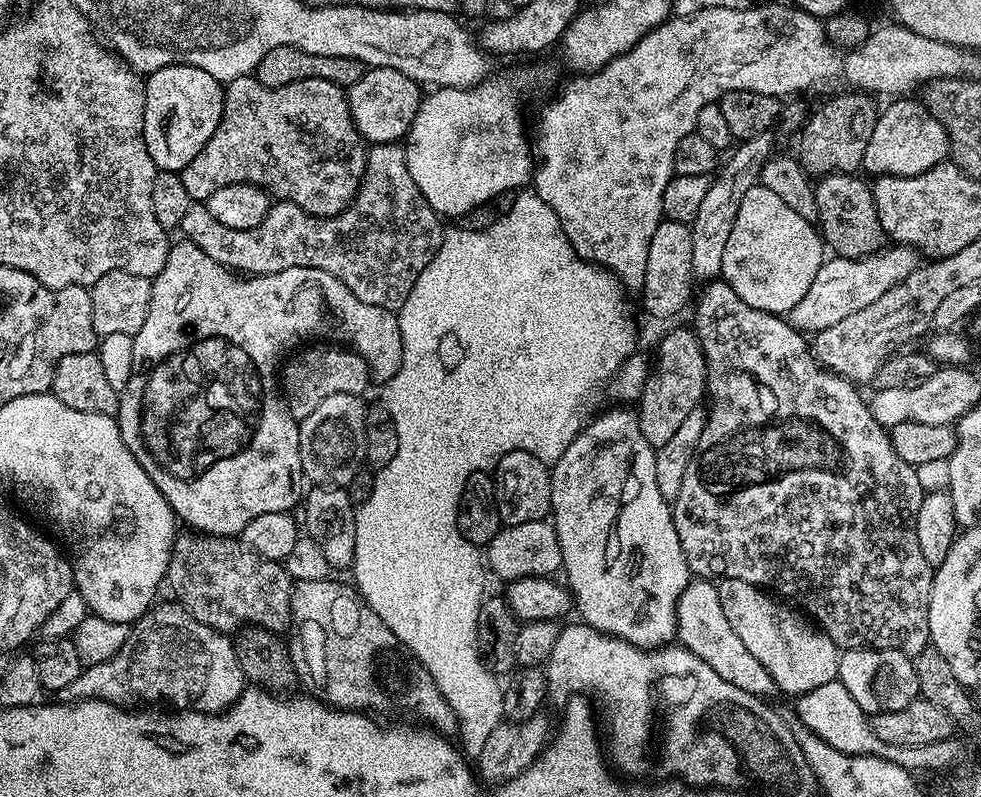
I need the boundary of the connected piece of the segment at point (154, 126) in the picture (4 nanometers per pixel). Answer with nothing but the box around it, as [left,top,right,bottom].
[144,64,225,172]

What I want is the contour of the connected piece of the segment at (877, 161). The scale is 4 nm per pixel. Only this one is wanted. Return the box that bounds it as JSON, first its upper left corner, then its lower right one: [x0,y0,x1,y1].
[862,98,948,177]

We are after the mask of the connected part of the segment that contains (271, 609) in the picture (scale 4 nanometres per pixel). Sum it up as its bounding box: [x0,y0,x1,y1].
[167,530,293,634]

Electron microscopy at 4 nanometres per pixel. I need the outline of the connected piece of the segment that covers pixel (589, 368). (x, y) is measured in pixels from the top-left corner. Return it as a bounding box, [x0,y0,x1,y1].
[350,190,638,757]

